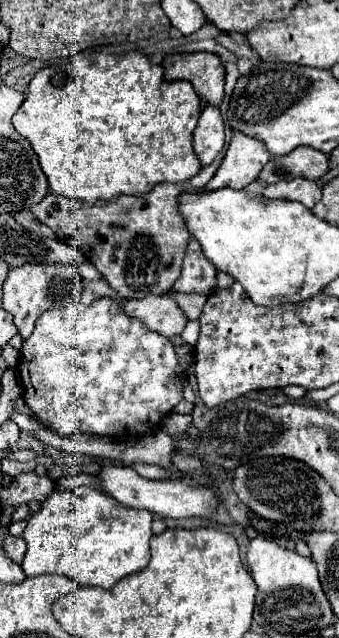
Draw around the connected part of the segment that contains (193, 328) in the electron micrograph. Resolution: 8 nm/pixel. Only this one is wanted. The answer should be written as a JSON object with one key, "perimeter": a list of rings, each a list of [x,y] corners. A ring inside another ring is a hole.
{"perimeter":[[[189,321],[189,323],[187,323],[187,327],[183,329],[181,337],[183,337],[183,341],[185,341],[185,343],[195,345],[195,343],[197,343],[197,339],[199,339],[199,323],[197,323],[197,321]]]}

